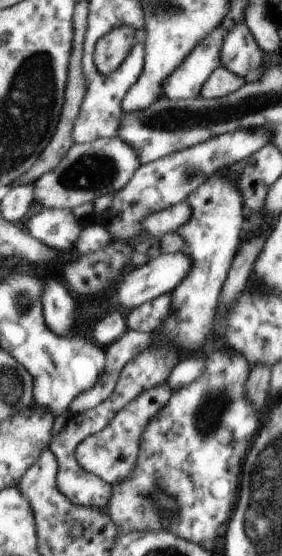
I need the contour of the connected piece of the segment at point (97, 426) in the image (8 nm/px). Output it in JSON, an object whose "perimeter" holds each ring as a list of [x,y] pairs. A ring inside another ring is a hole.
{"perimeter":[[[229,170],[216,173],[185,200],[192,206],[193,214],[176,232],[185,239],[183,251],[190,256],[192,265],[184,281],[171,293],[172,313],[152,334],[154,343],[121,369],[113,392],[100,405],[85,410],[84,413],[68,415],[63,428],[50,442],[48,449],[58,462],[57,488],[74,505],[103,510],[112,497],[112,484],[79,466],[74,455],[77,445],[89,435],[103,430],[121,409],[135,401],[144,391],[165,384],[176,364],[191,357],[192,353],[197,353],[213,335],[218,298],[231,262],[242,243],[245,220],[237,180],[233,181],[230,174]]]}

